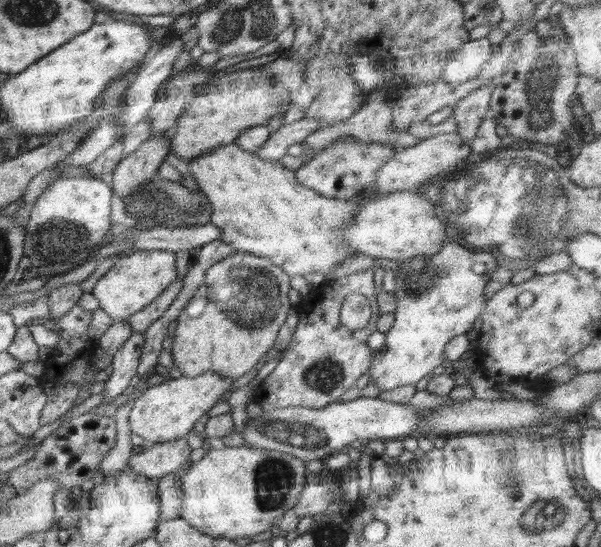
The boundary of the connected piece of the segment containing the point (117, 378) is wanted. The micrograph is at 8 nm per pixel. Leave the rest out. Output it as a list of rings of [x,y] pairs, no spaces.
[[[144,332],[133,333],[130,339],[115,351],[111,362],[113,372],[105,381],[104,401],[100,403],[100,407],[107,407],[108,404],[113,403],[130,385],[132,377],[137,375],[137,367],[144,343]]]

